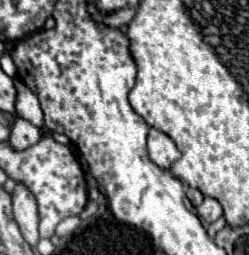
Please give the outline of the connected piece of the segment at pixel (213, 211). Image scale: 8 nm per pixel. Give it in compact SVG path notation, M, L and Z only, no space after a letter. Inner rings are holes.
M204 197L204 201L198 205L198 217L204 219L206 223L216 221L220 215L222 215L222 207L220 207L220 203L218 203L216 199L212 199L212 197Z

